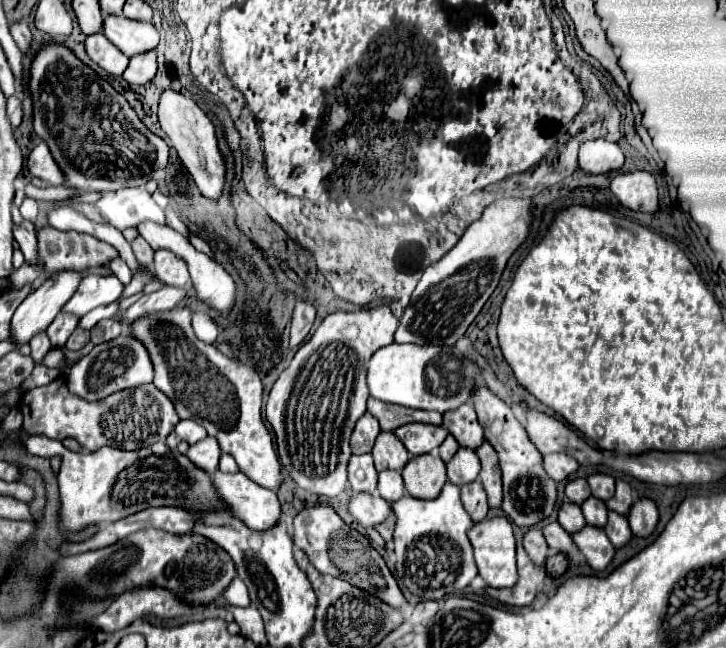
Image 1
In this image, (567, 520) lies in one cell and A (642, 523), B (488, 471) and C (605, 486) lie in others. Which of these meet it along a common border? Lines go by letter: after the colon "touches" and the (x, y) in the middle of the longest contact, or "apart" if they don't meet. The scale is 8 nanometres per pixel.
A: apart
B: apart
C: apart

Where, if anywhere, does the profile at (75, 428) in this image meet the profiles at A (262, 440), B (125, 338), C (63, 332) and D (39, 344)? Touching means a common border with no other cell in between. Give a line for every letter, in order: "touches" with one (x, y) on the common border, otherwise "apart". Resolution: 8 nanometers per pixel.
A: touches (168, 397)
B: touches (103, 397)
C: apart
D: apart

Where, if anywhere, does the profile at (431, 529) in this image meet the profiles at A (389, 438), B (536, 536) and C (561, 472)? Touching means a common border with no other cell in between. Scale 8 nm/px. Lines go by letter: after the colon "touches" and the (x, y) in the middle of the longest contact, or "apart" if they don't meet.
A: apart
B: apart
C: apart

